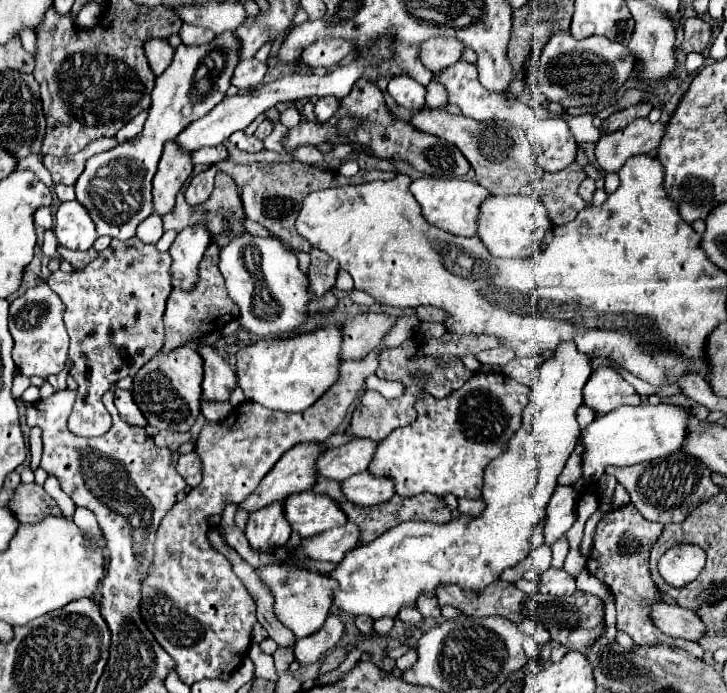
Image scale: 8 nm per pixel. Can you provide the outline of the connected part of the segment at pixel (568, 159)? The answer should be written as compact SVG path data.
M558 116L540 118L532 128L526 130L526 136L542 168L560 170L576 160L576 140L568 122Z

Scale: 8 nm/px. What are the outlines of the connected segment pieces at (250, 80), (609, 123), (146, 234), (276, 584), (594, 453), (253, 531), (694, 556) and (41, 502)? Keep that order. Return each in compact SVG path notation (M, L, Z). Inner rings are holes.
M256 58L242 60L234 70L232 84L238 88L252 88L262 82L266 72L268 72L268 62L258 62Z
M638 102L638 104L630 106L630 108L624 108L624 110L620 110L620 112L614 112L614 114L606 120L606 124L604 124L602 130L606 130L606 132L620 130L620 128L628 126L632 120L636 120L636 118L640 118L640 116L648 116L650 110L652 110L652 104L648 104L648 102L642 102L642 104L640 104L640 102Z
M150 214L150 216L138 226L136 236L142 238L144 242L152 242L152 244L156 244L156 242L160 240L162 232L164 232L164 228L162 228L162 218L160 218L158 214Z
M300 548L296 552L280 554L278 562L260 566L260 568L256 568L256 572L260 576L260 582L266 584L274 596L276 618L286 628L290 628L296 634L296 638L304 638L310 632L316 632L324 624L324 620L332 608L332 592L336 590L336 580L326 576L324 572L314 572L314 570L302 566L298 562L298 556L300 556L298 552L300 552Z
M640 404L640 406L620 406L590 426L580 434L586 444L584 452L584 478L588 482L600 480L606 466L632 466L640 462L650 462L654 458L666 458L682 450L686 436L690 434L690 418L694 410L682 404Z
M284 500L252 512L246 522L246 538L250 546L260 552L268 552L270 546L284 546L290 532L292 528L284 516Z
M676 544L658 560L658 572L670 586L692 582L706 564L706 554L696 544ZM696 560L696 564L694 564Z
M36 482L20 484L14 492L14 498L8 502L8 508L22 524L34 524L40 522L44 516L58 512L54 498Z

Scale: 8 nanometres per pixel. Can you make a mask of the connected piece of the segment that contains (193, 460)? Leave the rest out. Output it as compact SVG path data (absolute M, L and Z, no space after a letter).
M190 452L190 454L182 454L178 458L178 464L176 464L176 470L178 474L188 482L188 486L198 486L200 480L202 480L202 466L200 466L200 458L196 452Z

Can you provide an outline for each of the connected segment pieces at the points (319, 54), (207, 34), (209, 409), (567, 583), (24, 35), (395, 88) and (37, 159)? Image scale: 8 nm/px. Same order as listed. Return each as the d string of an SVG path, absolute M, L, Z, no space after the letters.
M318 40L302 52L302 62L308 66L336 68L342 58L352 52L352 44L346 40Z
M184 24L180 30L180 38L186 46L200 46L200 44L208 44L214 40L214 32L208 28L200 28L200 26L192 26L192 24Z
M229 401L225 402L201 402L201 412L206 420L220 422L228 417L233 407Z
M548 568L542 576L540 576L540 594L546 596L564 596L564 594L572 594L576 592L576 580L574 576L570 576L568 572L564 572L562 568Z
M25 28L20 35L23 47L33 56L36 54L36 35L32 30Z
M396 76L388 82L388 94L396 100L396 104L408 110L424 108L426 88L408 76Z
M32 153L26 158L22 159L18 163L18 167L16 167L16 169L30 170L36 175L38 180L42 181L44 184L46 184L46 186L51 187L53 185L51 174L43 165L42 157L39 154Z

